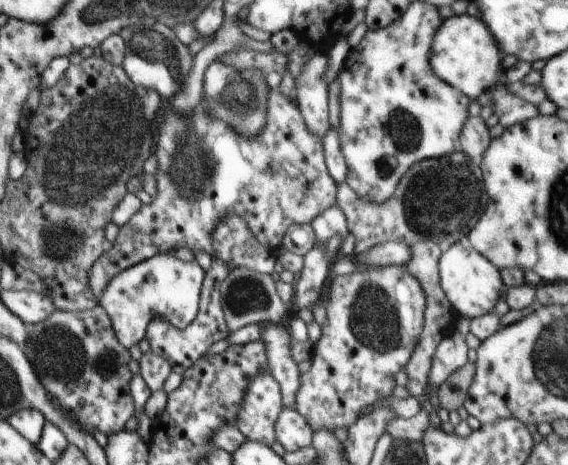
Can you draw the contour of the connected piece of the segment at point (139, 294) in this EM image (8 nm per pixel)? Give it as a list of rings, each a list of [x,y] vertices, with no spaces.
[[[172,252],[157,254],[115,275],[99,297],[98,305],[108,312],[118,339],[129,349],[146,337],[155,317],[185,329],[197,317],[205,274],[197,261],[189,263]]]

